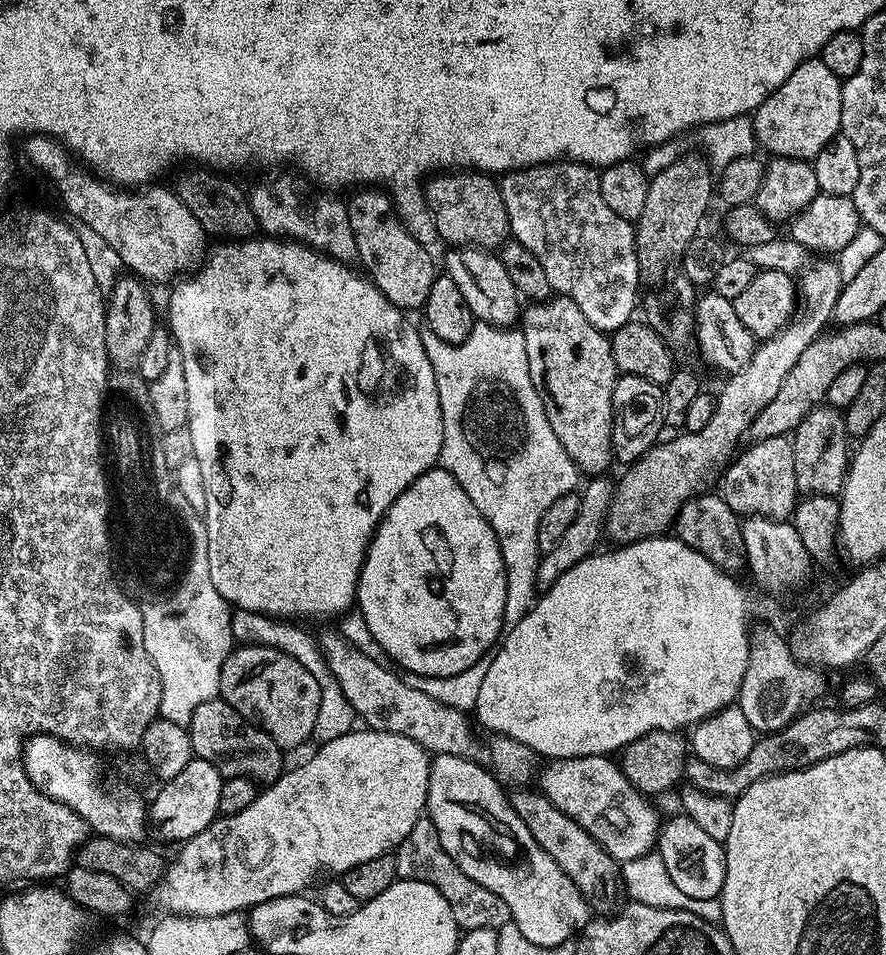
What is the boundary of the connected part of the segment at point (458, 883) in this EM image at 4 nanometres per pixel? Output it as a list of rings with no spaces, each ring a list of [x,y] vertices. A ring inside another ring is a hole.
[[[422,818],[414,822],[414,830],[410,830],[406,838],[402,838],[402,842],[394,850],[394,855],[397,877],[402,880],[421,880],[434,886],[434,890],[438,890],[438,894],[442,894],[442,898],[450,902],[450,914],[454,914],[456,927],[464,932],[490,927],[499,929],[504,923],[511,921],[512,915],[506,902],[502,902],[498,894],[486,890],[486,886],[474,882],[474,878],[462,874],[454,858],[450,858],[450,854],[442,850],[438,830],[431,820]]]

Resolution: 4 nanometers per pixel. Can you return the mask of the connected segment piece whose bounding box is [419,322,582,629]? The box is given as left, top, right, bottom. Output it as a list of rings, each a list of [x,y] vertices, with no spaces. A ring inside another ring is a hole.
[[[476,322],[461,344],[442,342],[442,338],[427,326],[421,327],[419,333],[426,358],[430,358],[434,366],[442,406],[444,433],[438,464],[454,477],[466,494],[470,494],[470,502],[478,506],[498,538],[506,570],[504,626],[510,629],[526,618],[538,599],[536,579],[542,555],[538,546],[538,522],[542,514],[546,514],[550,502],[562,498],[562,494],[577,491],[582,476],[570,454],[566,454],[562,442],[558,442],[558,434],[554,434],[550,418],[546,418],[542,398],[538,398],[538,390],[534,390],[523,331]]]

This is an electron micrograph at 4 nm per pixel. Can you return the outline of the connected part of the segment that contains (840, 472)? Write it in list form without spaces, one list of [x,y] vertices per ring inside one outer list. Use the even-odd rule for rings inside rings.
[[[817,406],[791,433],[794,450],[794,482],[797,493],[804,496],[839,497],[844,490],[844,477],[850,463],[850,437],[844,425],[844,414],[839,408]]]

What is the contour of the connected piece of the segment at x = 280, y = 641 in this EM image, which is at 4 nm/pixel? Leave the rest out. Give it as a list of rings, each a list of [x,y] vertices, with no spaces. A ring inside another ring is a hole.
[[[237,609],[232,616],[231,632],[233,639],[239,645],[256,644],[276,649],[280,653],[294,658],[300,666],[305,667],[313,675],[319,688],[319,708],[317,721],[314,722],[314,730],[312,731],[312,740],[317,745],[322,745],[353,731],[354,722],[356,723],[358,717],[353,710],[353,706],[346,700],[346,696],[342,692],[340,685],[338,685],[336,677],[333,676],[333,672],[329,668],[323,649],[319,646],[317,639],[315,642],[306,631],[292,624],[295,623],[277,617],[262,615],[254,611]]]

